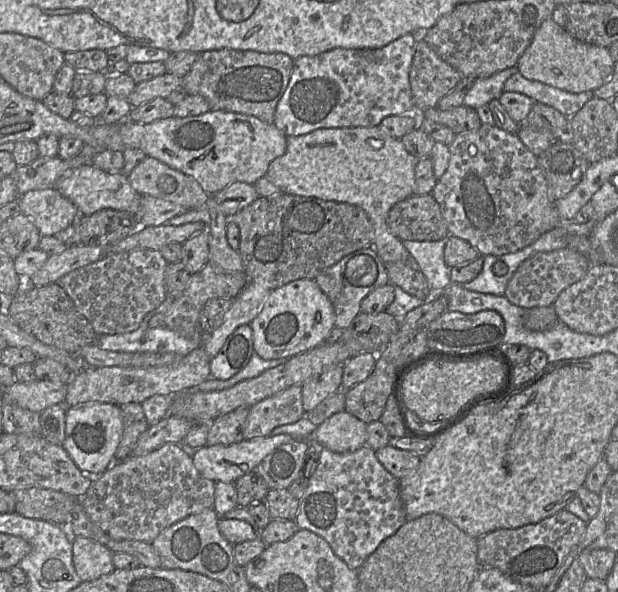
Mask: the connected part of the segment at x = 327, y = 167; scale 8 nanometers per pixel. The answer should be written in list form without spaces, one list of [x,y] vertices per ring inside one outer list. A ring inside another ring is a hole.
[[[380,126],[319,128],[304,135],[287,136],[286,152],[269,164],[265,176],[283,193],[312,196],[359,206],[367,213],[373,225],[373,247],[381,260],[384,263],[411,264],[412,256],[402,241],[390,231],[387,216],[396,203],[413,194],[415,167],[418,160],[405,149],[400,139],[389,135]]]

